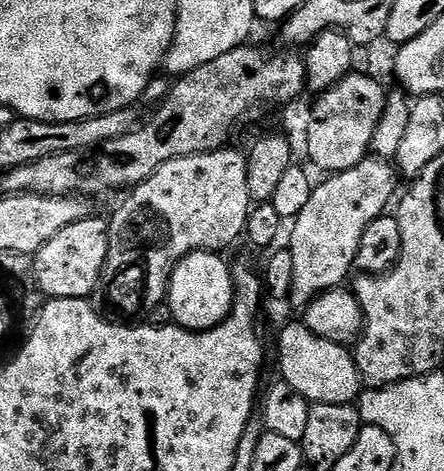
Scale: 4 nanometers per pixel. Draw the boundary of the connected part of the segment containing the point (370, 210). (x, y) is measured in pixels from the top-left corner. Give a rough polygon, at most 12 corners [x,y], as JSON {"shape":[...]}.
{"shape":[[366,159],[314,184],[293,218],[289,301],[350,280],[399,174]]}

